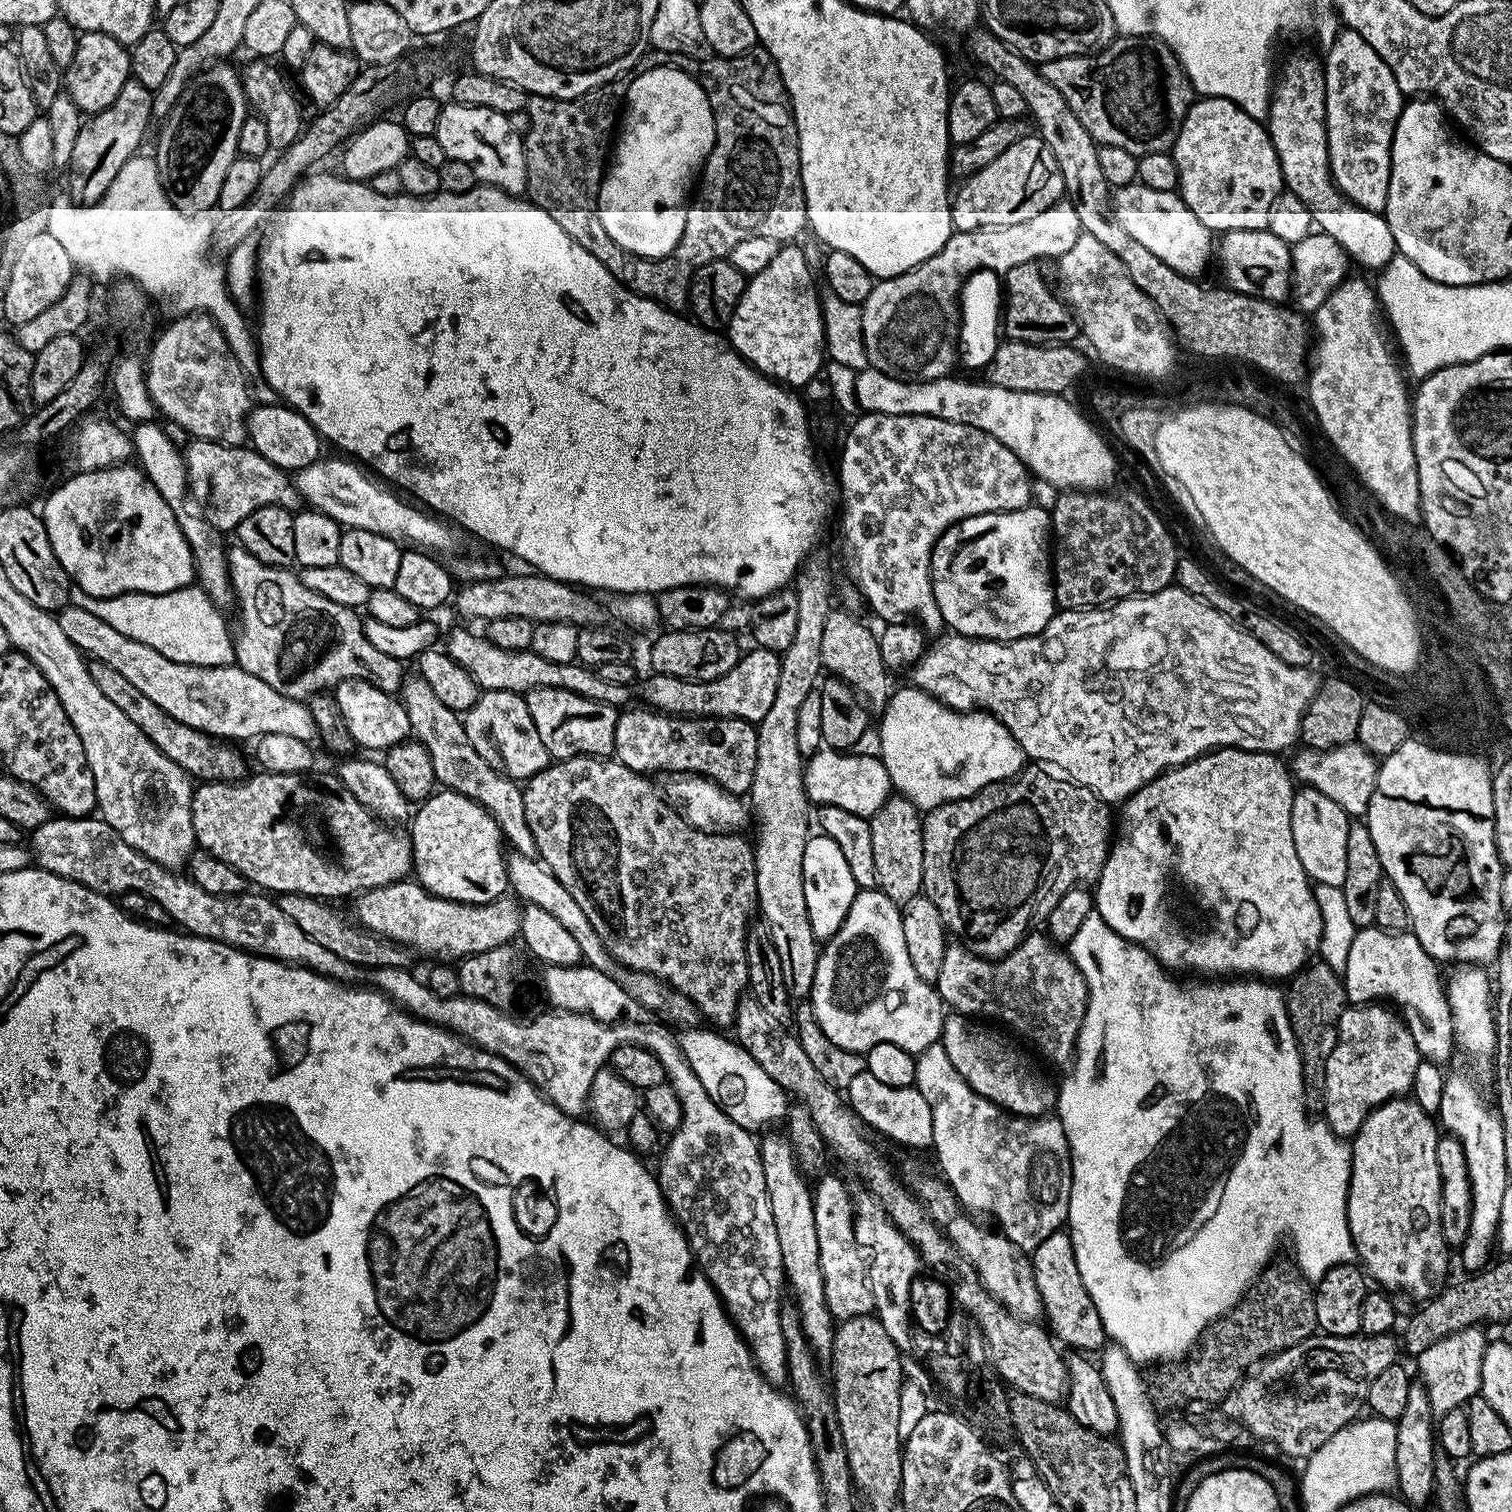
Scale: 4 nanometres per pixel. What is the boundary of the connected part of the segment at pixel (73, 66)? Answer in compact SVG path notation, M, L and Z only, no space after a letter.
M86 32L79 37L73 61L63 69L62 88L81 113L95 114L112 105L131 74L132 57L125 45L101 32Z

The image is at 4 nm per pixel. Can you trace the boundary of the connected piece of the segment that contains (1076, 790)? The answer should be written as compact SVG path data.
M1040 766L1025 767L1019 775L1011 780L1000 780L996 784L991 784L982 790L978 790L973 796L967 796L954 802L946 802L942 806L932 809L931 812L923 817L923 895L928 896L930 902L934 902L934 906L938 906L938 914L942 914L942 922L945 929L951 935L953 932L956 935L953 937L959 943L971 950L976 956L984 956L988 960L999 960L1000 957L1015 950L1022 943L1024 937L1033 931L1032 920L1047 921L1050 910L1054 910L1054 906L1058 906L1058 898L1062 898L1062 894L1066 894L1066 890L1077 886L1092 886L1099 880L1102 870L1106 866L1110 837L1114 832L1114 816L1113 813L1111 816L1108 812L1111 812L1109 805L1097 798L1089 788L1084 788L1080 784L1073 784L1071 780L1061 778L1059 775L1053 774Z

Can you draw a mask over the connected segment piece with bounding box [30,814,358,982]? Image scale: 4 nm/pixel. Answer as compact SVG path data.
M60 814L42 822L42 826L31 829L30 836L30 851L35 867L78 882L103 896L118 898L123 892L146 894L146 898L162 906L173 925L193 936L217 940L254 956L309 968L311 972L329 976L332 980L352 982L358 975L355 964L338 958L338 954L324 949L319 942L314 942L314 938L302 934L302 929L286 918L286 914L282 914L271 895L256 890L242 892L239 896L206 894L206 890L202 890L202 886L195 884L187 875L164 868L134 850L134 846L122 842L120 835L105 820Z

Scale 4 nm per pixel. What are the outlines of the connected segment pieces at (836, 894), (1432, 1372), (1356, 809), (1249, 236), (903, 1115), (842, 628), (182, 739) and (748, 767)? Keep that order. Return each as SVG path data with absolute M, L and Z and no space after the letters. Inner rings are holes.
M823 834L809 835L806 854L802 854L802 878L810 926L817 941L827 942L842 926L858 891L854 874L850 874L850 866L846 866L846 857L838 847L838 842L834 842L834 838Z
M1483 1327L1462 1329L1440 1339L1433 1339L1422 1354L1415 1357L1414 1364L1420 1367L1419 1383L1430 1394L1430 1406L1437 1417L1446 1415L1455 1408L1464 1408L1474 1396L1480 1395L1482 1382L1482 1358L1489 1341L1484 1340Z
M1359 742L1337 744L1331 748L1304 746L1301 749L1301 752L1291 753L1291 756L1293 755L1292 760L1290 759L1291 775L1301 785L1322 790L1326 798L1338 802L1338 806L1346 810L1349 818L1367 817L1370 798L1376 785L1377 757L1371 752L1365 752Z
M1267 228L1223 233L1215 245L1214 256L1217 261L1220 259L1223 283L1232 291L1273 302L1289 299L1292 290L1292 249L1282 242L1282 238L1270 234Z
M870 1075L859 1076L850 1082L846 1090L846 1100L853 1112L876 1132L889 1136L896 1144L905 1144L908 1148L928 1148L932 1143L934 1122L926 1098L915 1086L910 1088L891 1088L878 1082Z
M833 610L826 618L826 630L822 630L822 662L825 673L850 685L873 713L883 713L892 697L894 683L888 677L891 676L890 669L882 662L880 641L875 631L871 632L858 617Z
M89 659L87 665L90 678L98 682L98 690L102 690L102 694L106 694L106 698L110 698L110 702L114 702L114 706L118 706L118 710L122 710L122 714L126 714L126 718L130 718L130 722L134 722L134 726L138 726L138 730L142 730L142 734L146 734L146 738L150 738L150 742L154 742L154 746L158 746L158 750L162 750L162 754L166 754L166 758L173 760L189 777L200 782L239 782L249 775L250 769L244 765L244 756L236 749L239 747L217 742L205 732L170 718L166 710L154 706L142 690L136 689L125 676L118 674L118 670L106 666L106 662Z
M647 706L629 707L616 718L615 759L641 774L695 774L743 797L751 793L758 754L756 729L744 720L713 720L665 716Z

